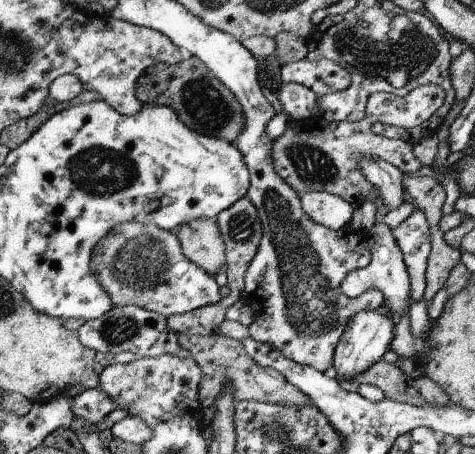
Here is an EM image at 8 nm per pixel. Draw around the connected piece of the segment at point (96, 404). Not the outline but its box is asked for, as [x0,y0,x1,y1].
[72,386,114,425]

